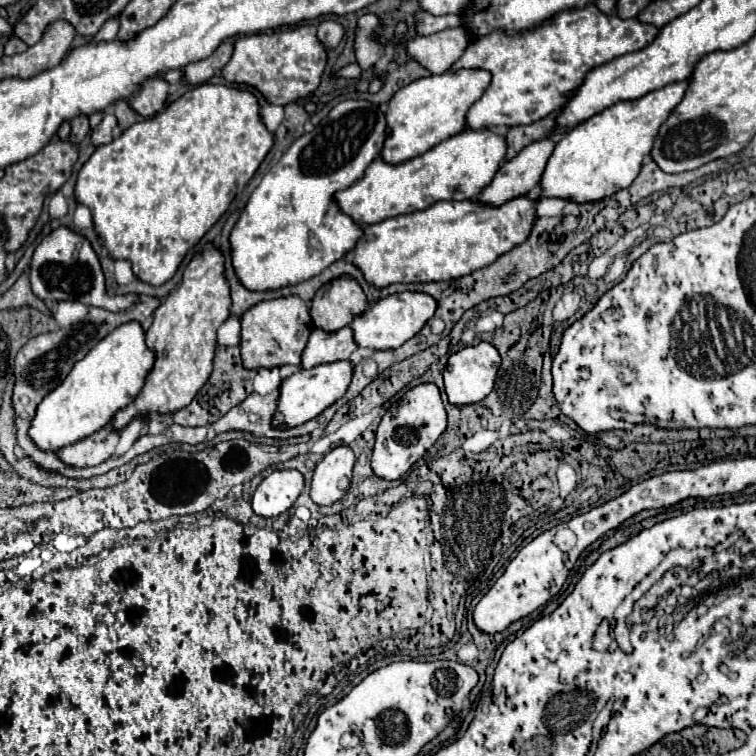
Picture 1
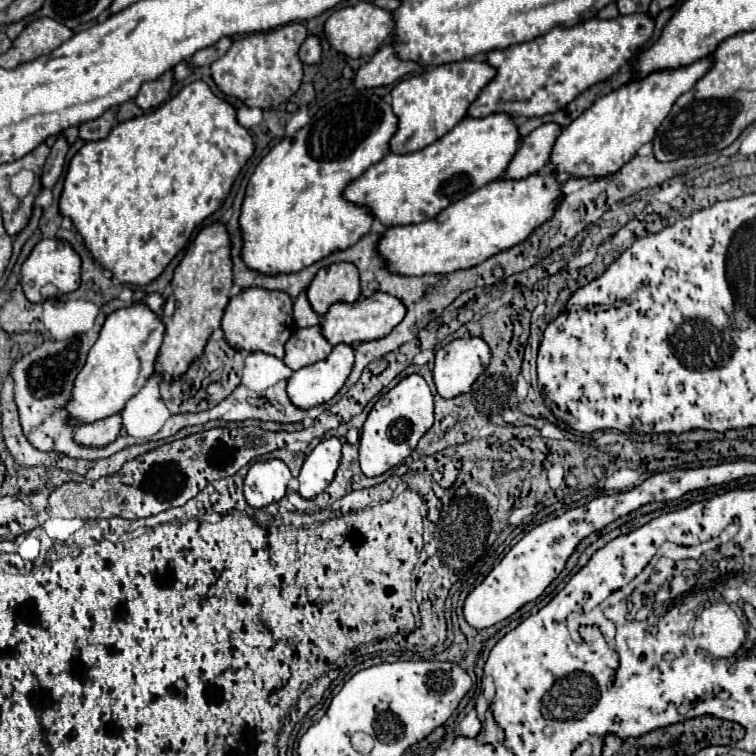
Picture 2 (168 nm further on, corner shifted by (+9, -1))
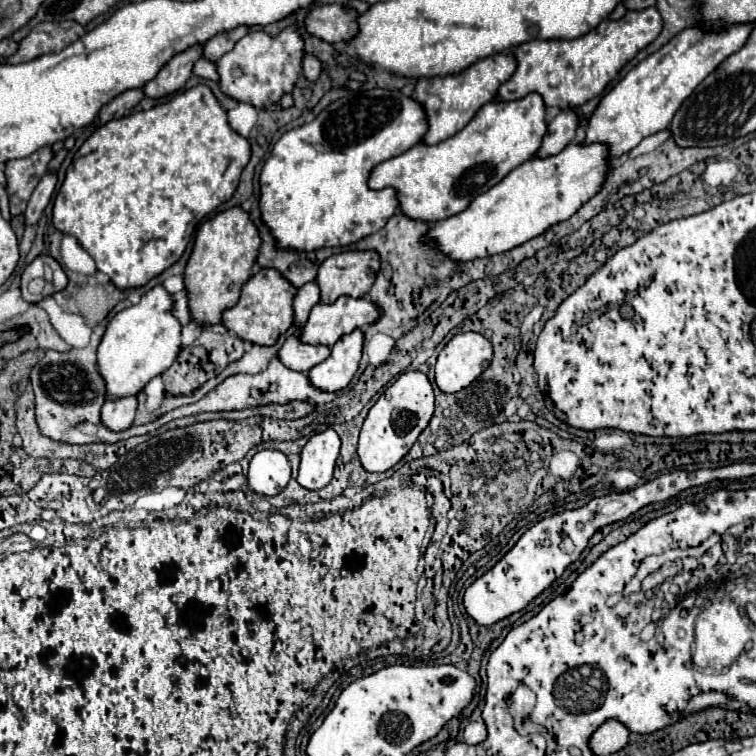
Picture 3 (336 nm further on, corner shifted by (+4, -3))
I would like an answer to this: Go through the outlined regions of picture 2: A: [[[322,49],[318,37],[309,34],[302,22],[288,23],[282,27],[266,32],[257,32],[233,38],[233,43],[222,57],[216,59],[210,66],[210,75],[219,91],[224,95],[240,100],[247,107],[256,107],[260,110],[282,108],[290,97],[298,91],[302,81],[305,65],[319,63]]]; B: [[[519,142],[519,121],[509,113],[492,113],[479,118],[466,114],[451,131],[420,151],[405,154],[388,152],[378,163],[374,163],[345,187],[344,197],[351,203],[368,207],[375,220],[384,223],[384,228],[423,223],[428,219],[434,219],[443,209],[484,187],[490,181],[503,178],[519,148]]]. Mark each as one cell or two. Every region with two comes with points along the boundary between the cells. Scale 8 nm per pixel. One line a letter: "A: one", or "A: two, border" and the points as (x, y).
A: two, border (309, 34), (297, 50), (297, 56), (303, 64)
B: one

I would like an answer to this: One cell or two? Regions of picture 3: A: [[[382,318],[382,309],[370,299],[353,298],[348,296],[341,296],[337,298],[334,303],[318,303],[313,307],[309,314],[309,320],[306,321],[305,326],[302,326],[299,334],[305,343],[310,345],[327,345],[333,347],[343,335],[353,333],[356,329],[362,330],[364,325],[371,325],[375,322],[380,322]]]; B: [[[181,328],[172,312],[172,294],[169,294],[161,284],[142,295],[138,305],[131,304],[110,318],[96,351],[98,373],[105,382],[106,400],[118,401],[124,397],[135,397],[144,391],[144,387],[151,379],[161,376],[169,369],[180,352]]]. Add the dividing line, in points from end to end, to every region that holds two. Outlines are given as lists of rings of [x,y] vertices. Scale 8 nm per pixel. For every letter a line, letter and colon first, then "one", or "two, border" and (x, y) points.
A: one
B: one

